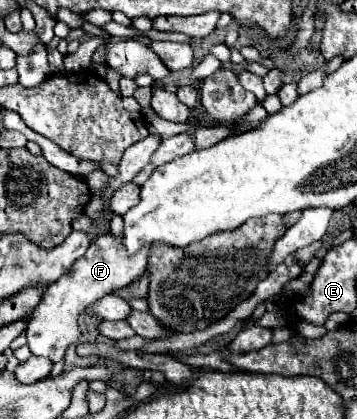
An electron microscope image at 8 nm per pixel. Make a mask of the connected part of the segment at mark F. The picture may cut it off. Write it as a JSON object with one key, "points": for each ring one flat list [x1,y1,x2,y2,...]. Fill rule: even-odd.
{"points":[[111,234,99,236,95,240,93,246,89,246,89,250,85,252,83,258,79,258,69,274,65,274,65,278,59,278,53,286,45,288,45,294,41,298,41,302,37,304,37,308,33,310,29,324,27,324,27,344,33,356,45,356,49,358,53,364,61,362,65,358,65,350,71,344,79,342,81,330,77,324,79,314,95,304,97,300,101,300,103,296,129,286,131,282,135,282,137,278,141,278,145,274,145,262,147,262,147,250,151,246,145,246,145,250,137,252,133,258,129,258,125,254,123,242,113,238]]}

